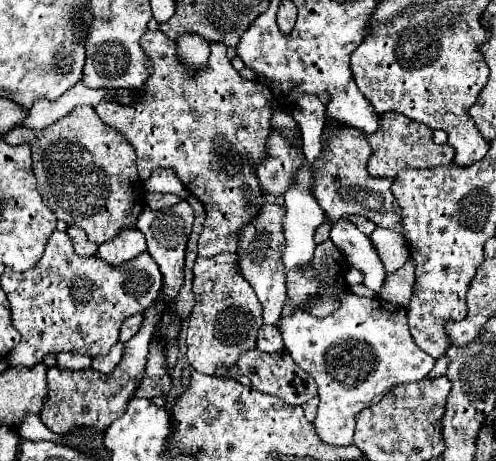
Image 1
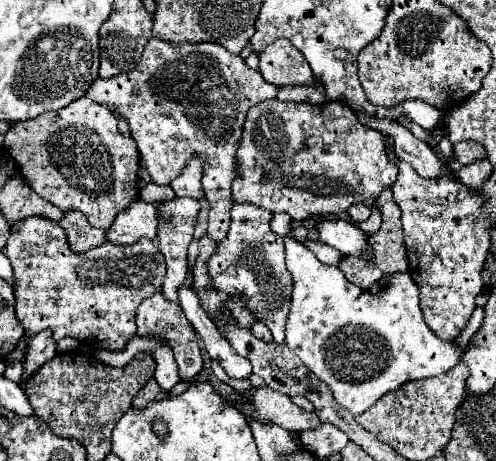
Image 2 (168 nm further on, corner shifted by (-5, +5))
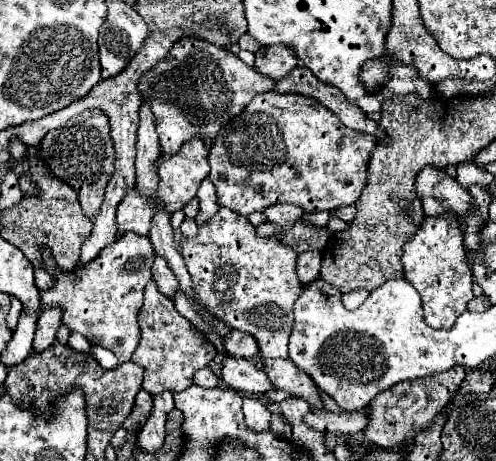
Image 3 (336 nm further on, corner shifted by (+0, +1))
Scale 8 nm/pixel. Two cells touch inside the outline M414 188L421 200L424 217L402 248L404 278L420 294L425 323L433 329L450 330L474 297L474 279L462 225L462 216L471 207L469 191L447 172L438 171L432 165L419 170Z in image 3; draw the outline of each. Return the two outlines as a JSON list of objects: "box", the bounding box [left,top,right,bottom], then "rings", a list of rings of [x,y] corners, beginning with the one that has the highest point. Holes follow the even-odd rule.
[{"box":[414,165,471,219],"rings":[[[427,165],[419,170],[414,188],[417,197],[421,200],[424,215],[438,216],[442,212],[452,210],[454,215],[462,219],[462,216],[471,207],[469,191],[463,188],[455,178],[448,176],[447,172],[438,171],[436,166]]]},{"box":[403,210,474,330],"rings":[[[452,210],[438,216],[424,215],[417,231],[403,245],[404,278],[417,290],[425,323],[430,328],[450,330],[473,299],[474,279],[464,244],[462,219]]]}]

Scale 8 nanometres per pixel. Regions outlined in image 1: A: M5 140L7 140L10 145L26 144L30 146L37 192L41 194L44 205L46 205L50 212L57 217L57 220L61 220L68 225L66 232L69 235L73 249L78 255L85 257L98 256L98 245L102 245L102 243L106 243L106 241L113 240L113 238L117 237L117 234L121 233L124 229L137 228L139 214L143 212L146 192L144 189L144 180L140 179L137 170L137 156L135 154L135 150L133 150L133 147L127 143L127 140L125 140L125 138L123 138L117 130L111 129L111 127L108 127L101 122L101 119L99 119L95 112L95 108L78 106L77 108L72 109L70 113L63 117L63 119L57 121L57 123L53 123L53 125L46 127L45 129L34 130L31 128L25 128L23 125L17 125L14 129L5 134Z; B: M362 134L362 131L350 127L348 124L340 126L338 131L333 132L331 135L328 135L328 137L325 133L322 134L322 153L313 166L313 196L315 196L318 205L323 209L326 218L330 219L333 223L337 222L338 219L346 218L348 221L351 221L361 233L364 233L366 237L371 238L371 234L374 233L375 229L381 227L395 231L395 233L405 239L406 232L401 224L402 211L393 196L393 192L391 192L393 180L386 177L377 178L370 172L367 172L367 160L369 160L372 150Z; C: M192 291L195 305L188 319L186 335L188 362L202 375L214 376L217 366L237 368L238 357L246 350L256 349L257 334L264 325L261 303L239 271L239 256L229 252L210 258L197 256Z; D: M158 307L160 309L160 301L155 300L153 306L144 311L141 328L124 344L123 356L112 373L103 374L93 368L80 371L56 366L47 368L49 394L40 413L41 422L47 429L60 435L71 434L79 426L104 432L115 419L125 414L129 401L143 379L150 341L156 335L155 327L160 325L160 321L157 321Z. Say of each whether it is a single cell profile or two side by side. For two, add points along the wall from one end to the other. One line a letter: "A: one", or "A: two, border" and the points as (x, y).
A: two, border (68, 226), (75, 224), (97, 245)
B: two, border (347, 219), (351, 214), (357, 213), (365, 216), (378, 226)
C: one
D: one

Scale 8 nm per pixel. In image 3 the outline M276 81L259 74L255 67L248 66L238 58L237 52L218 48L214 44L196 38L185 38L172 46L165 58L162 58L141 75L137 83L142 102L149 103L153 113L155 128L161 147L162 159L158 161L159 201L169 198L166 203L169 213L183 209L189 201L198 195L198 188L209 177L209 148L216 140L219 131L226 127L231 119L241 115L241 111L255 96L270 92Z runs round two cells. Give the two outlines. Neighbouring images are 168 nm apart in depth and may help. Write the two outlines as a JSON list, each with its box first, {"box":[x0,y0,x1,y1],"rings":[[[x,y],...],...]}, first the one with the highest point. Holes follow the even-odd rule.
[{"box":[137,38,276,157],"rings":[[[185,38],[172,46],[165,58],[141,75],[137,89],[142,102],[149,103],[150,112],[153,113],[162,155],[173,157],[180,152],[183,144],[194,139],[201,140],[210,148],[219,131],[226,127],[231,119],[240,116],[241,111],[255,96],[272,91],[275,84],[276,81],[259,74],[255,67],[240,60],[237,52],[218,48],[196,38]]]},{"box":[156,139,210,213],"rings":[[[194,139],[183,144],[176,156],[163,156],[158,161],[160,186],[156,193],[159,201],[169,198],[169,213],[183,209],[198,195],[201,182],[210,174],[208,157],[209,147]]]}]

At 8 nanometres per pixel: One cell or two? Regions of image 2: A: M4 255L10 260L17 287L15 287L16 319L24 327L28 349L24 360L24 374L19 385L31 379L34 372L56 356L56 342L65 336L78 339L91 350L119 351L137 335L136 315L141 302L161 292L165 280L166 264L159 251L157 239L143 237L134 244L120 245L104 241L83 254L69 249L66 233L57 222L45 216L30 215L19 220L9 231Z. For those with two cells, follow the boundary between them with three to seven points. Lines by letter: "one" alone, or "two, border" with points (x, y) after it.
A: two, border (28, 340), (40, 330), (47, 329), (56, 341)

